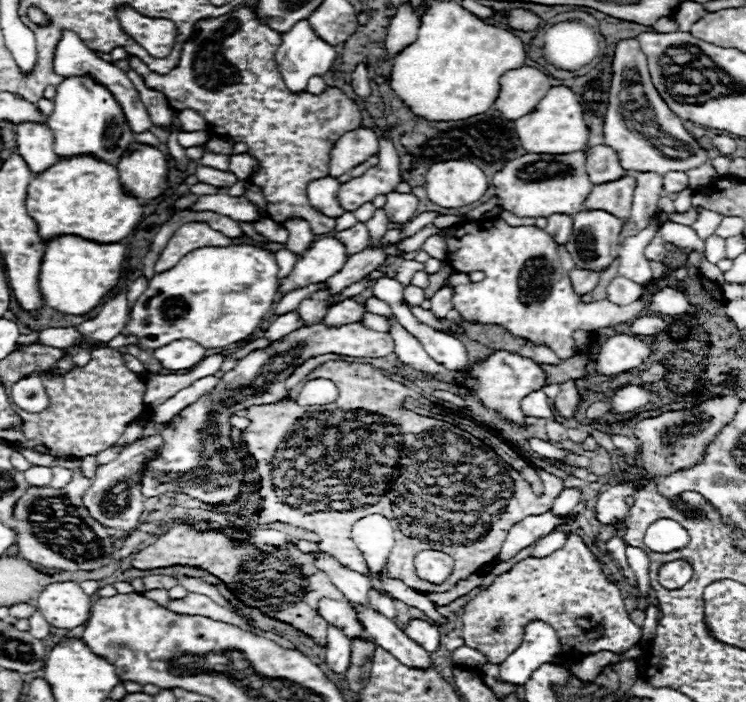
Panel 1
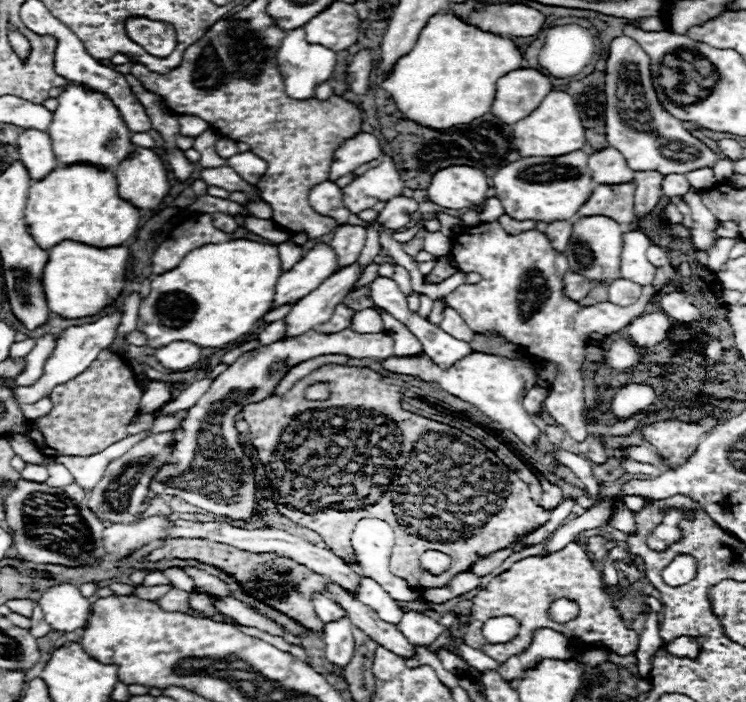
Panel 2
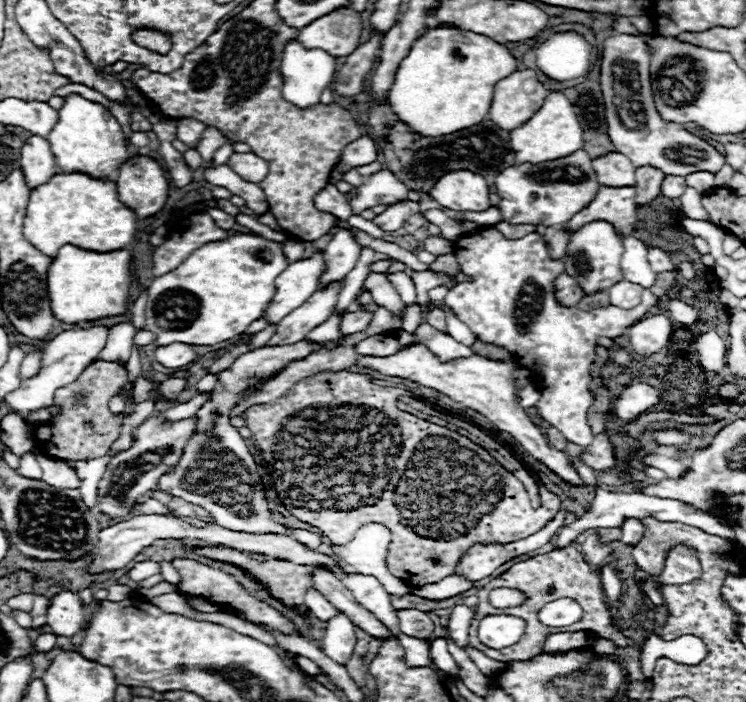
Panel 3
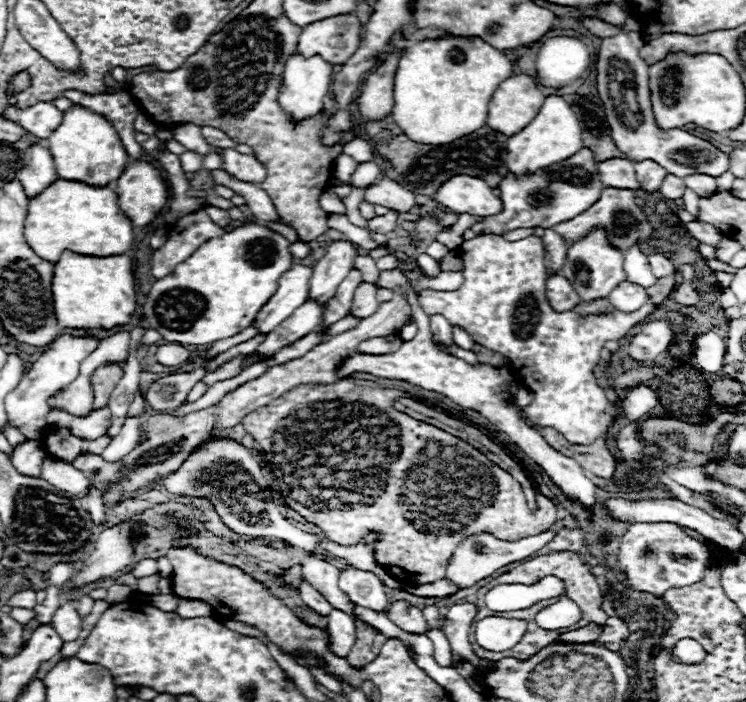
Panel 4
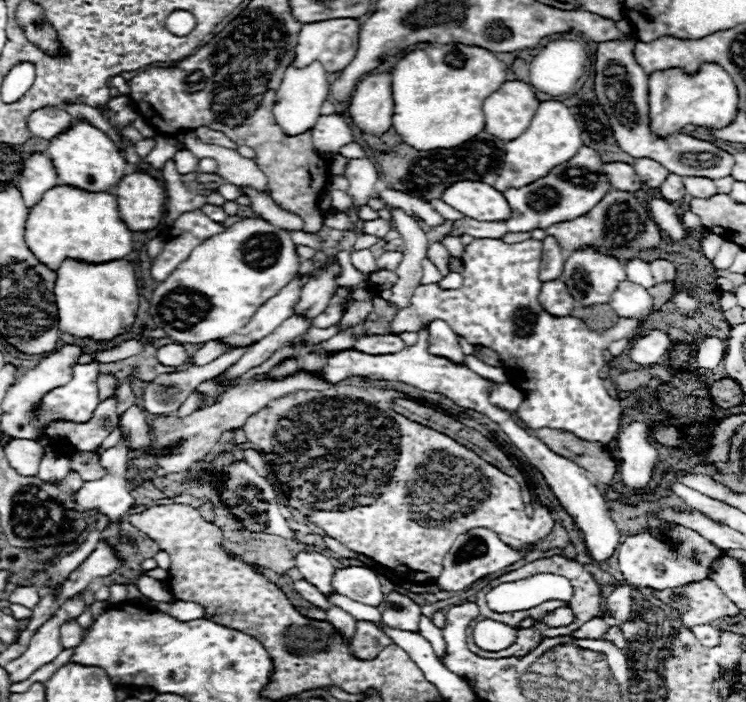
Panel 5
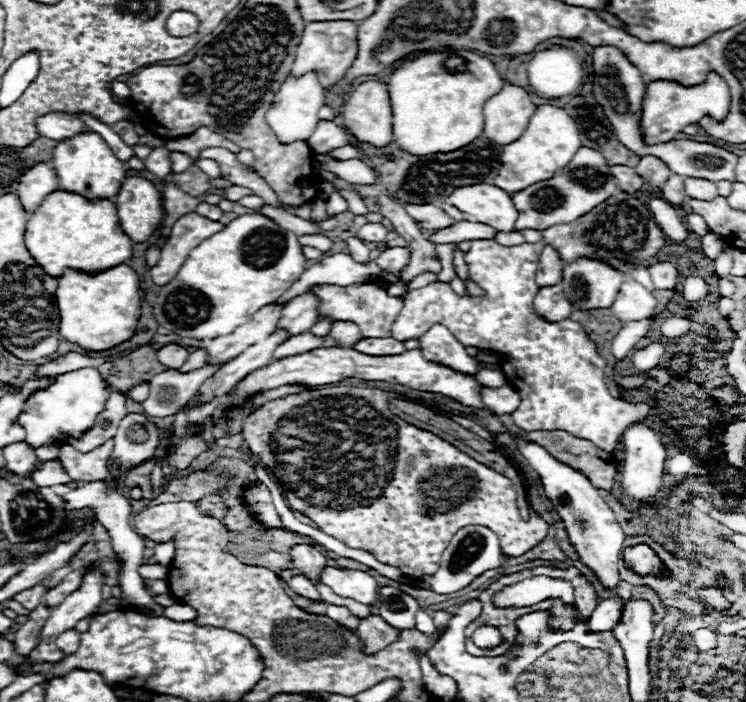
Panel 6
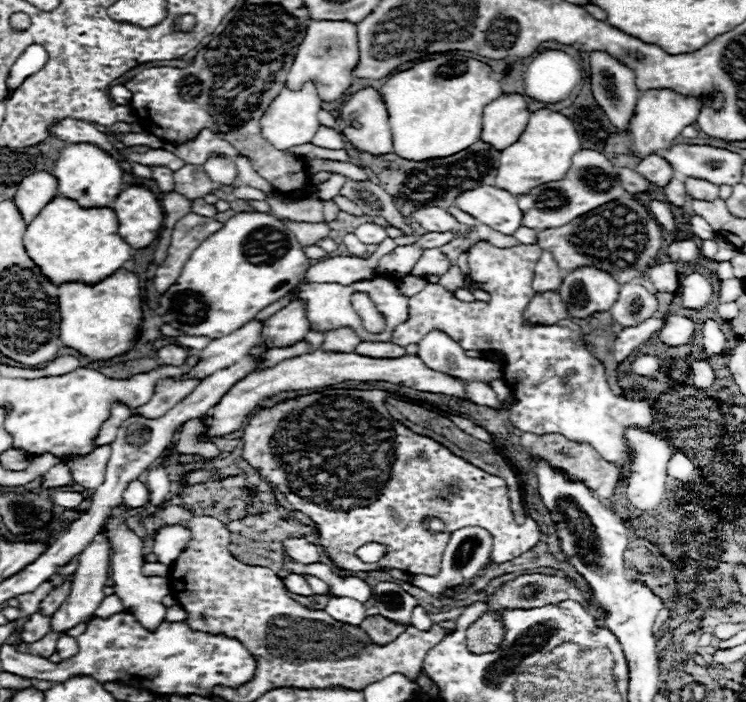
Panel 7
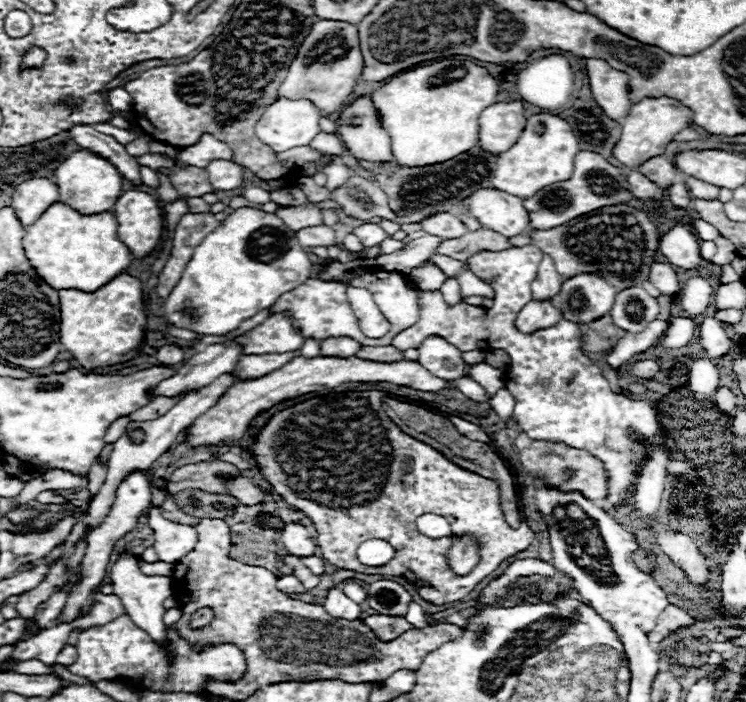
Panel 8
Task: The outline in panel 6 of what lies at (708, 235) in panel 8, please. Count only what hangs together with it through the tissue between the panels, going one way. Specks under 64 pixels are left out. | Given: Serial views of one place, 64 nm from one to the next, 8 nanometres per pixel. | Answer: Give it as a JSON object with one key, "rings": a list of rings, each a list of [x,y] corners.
{"rings":[[[690,213],[686,215],[685,219],[689,231],[692,229],[692,232],[695,232],[701,237],[710,232],[708,225],[700,215]]]}

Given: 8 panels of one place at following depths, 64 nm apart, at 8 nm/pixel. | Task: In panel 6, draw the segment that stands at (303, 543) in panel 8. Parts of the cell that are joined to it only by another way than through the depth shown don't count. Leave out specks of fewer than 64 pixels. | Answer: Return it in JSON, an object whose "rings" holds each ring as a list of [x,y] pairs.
{"rings":[[[294,544],[290,548],[292,564],[302,574],[306,574],[310,580],[320,580],[320,568],[326,566],[326,558],[310,544]]]}

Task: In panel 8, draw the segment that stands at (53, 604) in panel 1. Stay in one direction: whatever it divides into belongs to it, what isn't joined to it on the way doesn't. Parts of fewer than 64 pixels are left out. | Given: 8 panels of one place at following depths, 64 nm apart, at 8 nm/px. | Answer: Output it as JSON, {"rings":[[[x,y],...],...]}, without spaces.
{"rings":[[[64,646],[64,650],[58,654],[56,658],[56,664],[62,664],[62,666],[70,666],[72,662],[76,660],[76,648],[74,646]]]}

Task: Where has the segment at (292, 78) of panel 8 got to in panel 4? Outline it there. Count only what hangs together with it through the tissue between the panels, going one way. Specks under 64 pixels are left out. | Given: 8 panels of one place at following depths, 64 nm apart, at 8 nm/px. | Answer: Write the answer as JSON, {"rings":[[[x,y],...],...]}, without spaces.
{"rings":[[[354,14],[332,16],[302,28],[298,52],[306,58],[320,54],[328,64],[342,66],[360,44],[362,24]]]}

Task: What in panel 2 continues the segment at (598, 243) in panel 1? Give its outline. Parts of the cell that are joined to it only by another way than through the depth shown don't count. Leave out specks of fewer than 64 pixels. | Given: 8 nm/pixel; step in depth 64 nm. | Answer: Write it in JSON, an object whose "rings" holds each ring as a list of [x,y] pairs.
{"rings":[[[590,216],[574,222],[574,232],[570,244],[566,248],[566,258],[572,272],[586,276],[590,282],[612,282],[620,278],[620,254],[622,254],[622,234],[624,226],[606,218],[606,216]]]}

